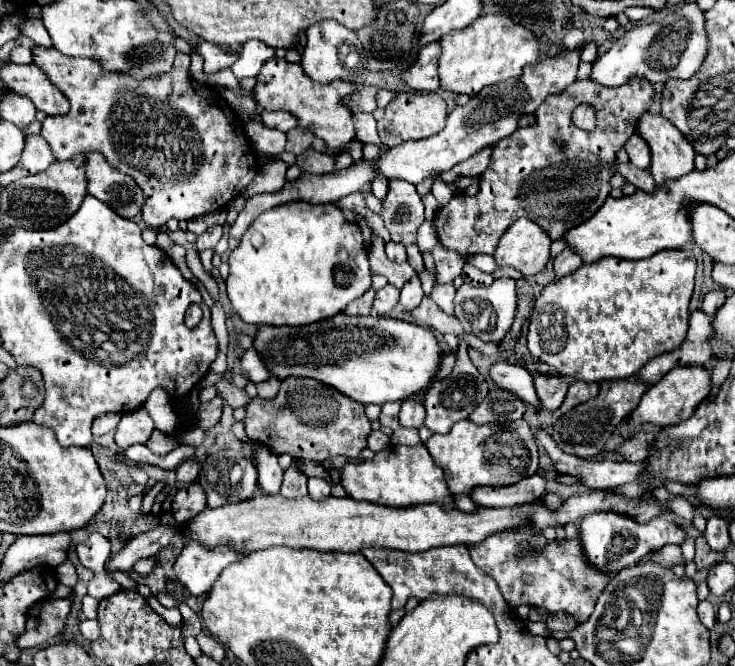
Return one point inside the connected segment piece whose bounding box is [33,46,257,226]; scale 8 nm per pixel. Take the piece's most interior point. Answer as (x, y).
(180, 141)

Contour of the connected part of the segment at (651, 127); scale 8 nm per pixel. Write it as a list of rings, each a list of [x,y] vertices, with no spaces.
[[[645,112],[637,120],[637,134],[649,144],[651,166],[649,172],[657,186],[669,178],[679,178],[689,174],[695,158],[693,146],[687,138],[661,114]]]

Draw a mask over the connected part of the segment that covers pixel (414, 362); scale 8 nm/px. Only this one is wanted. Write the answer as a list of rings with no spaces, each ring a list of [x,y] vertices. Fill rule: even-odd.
[[[337,314],[333,318],[309,326],[261,326],[253,346],[257,348],[259,356],[273,372],[273,376],[277,376],[279,380],[285,380],[287,376],[315,378],[337,388],[339,392],[347,394],[349,398],[361,404],[379,404],[379,406],[385,402],[403,402],[415,394],[429,390],[429,386],[437,376],[443,356],[443,350],[429,328],[385,316],[373,318],[373,316]]]

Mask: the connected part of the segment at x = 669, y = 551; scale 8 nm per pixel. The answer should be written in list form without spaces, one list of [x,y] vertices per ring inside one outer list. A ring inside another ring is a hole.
[[[677,544],[663,546],[655,556],[645,556],[641,562],[657,562],[657,564],[663,564],[665,568],[671,568],[675,562],[685,564],[685,560],[681,556],[681,546],[677,546]]]

